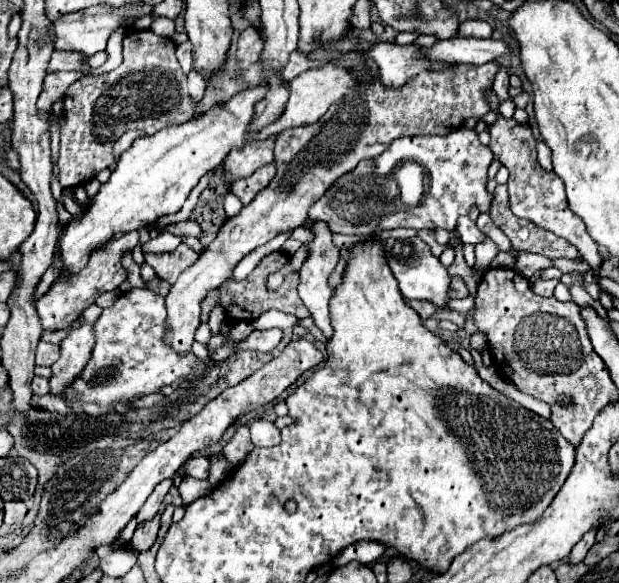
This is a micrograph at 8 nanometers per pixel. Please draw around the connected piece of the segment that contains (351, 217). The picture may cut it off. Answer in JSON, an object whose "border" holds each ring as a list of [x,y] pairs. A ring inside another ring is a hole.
{"border":[[[456,129],[444,137],[402,137],[398,141],[394,141],[386,153],[382,153],[382,157],[374,157],[370,161],[360,161],[358,167],[354,169],[354,173],[346,173],[342,177],[338,177],[330,189],[310,207],[308,217],[304,221],[306,225],[314,225],[318,221],[324,221],[332,233],[344,233],[344,235],[372,235],[376,231],[384,231],[384,229],[398,229],[398,227],[412,227],[412,229],[456,229],[458,217],[468,215],[468,211],[472,207],[478,207],[480,213],[488,213],[494,195],[486,189],[488,183],[488,167],[492,163],[492,153],[486,145],[482,145],[478,141],[478,135],[474,129]],[[404,161],[418,161],[424,167],[428,185],[424,191],[422,201],[416,207],[408,207],[400,201],[400,187],[394,181],[394,171],[404,163]]]}

